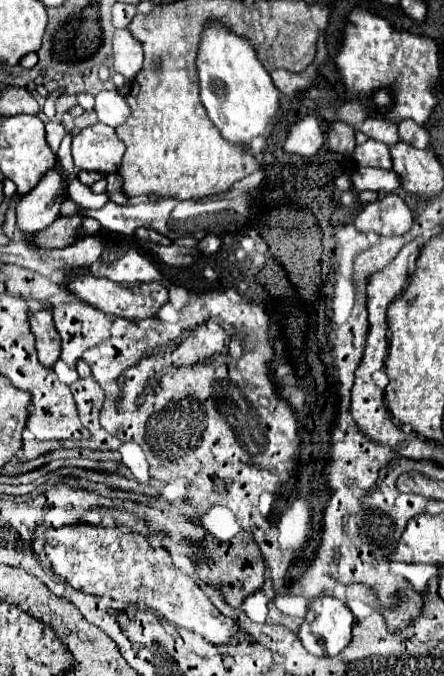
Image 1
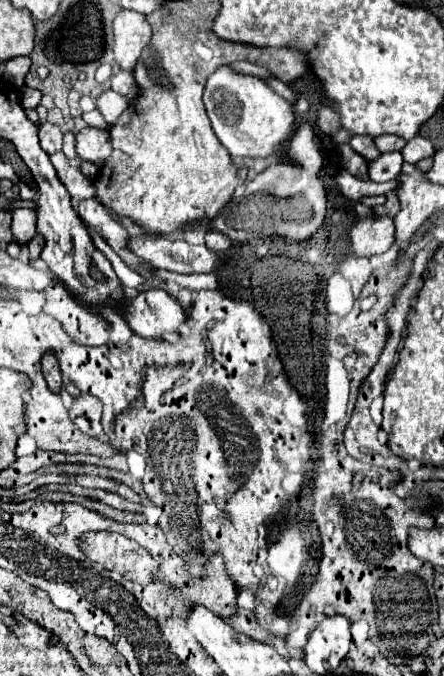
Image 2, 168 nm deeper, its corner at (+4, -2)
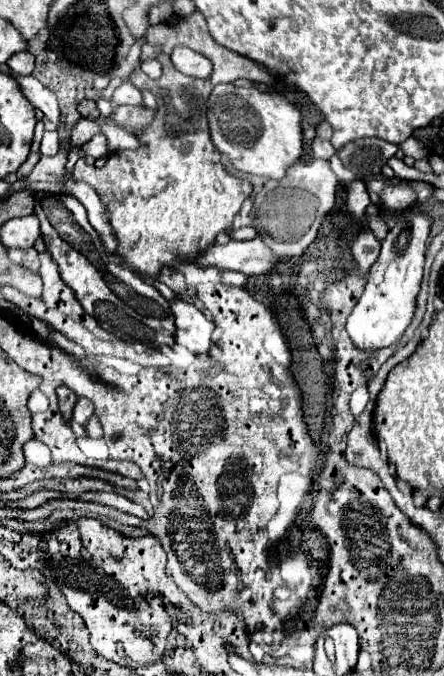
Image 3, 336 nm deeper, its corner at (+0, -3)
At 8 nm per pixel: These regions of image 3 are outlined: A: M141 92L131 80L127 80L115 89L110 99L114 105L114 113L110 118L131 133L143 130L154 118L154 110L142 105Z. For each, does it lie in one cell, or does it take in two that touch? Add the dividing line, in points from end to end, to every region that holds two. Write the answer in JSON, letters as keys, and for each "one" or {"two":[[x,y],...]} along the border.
{"A":{"two":[[141,105],[119,105],[114,107]]}}

